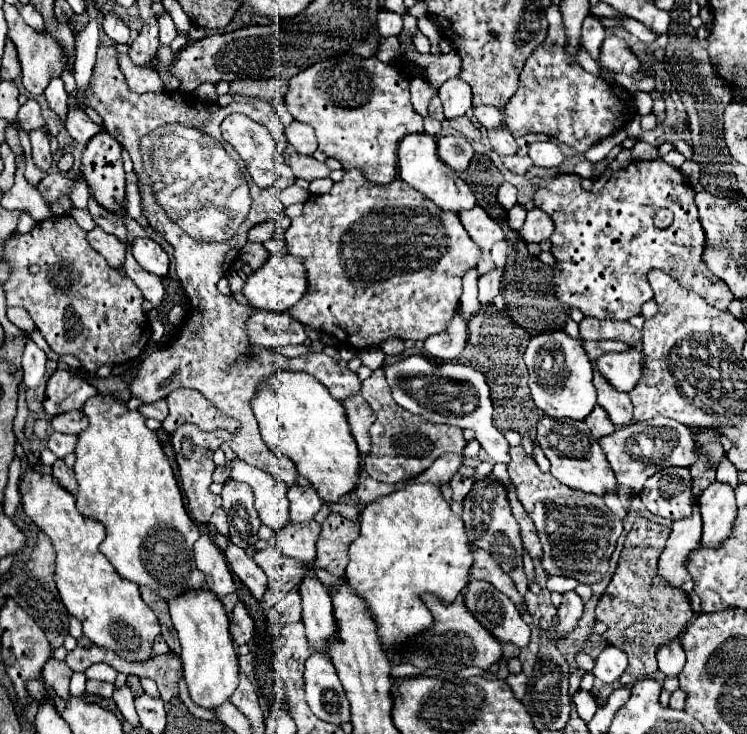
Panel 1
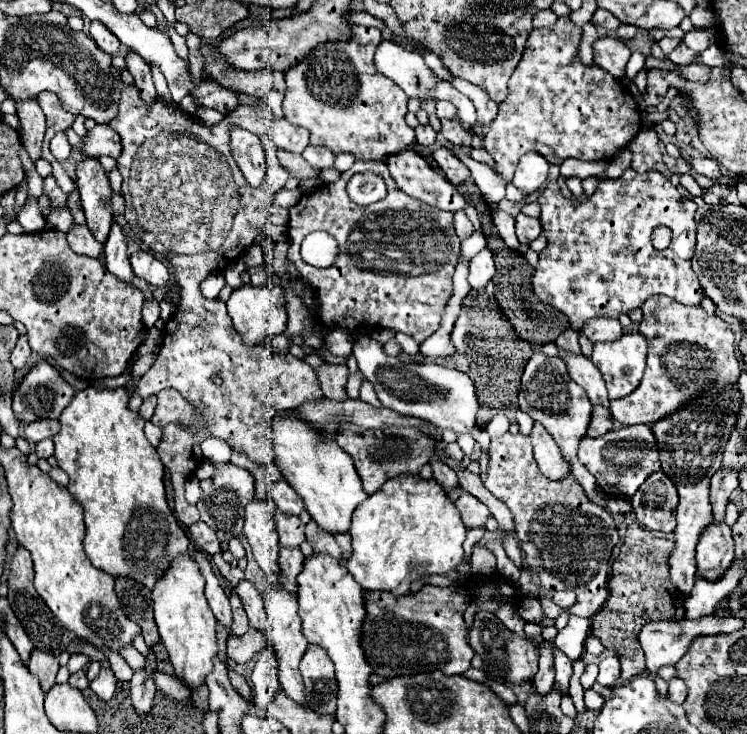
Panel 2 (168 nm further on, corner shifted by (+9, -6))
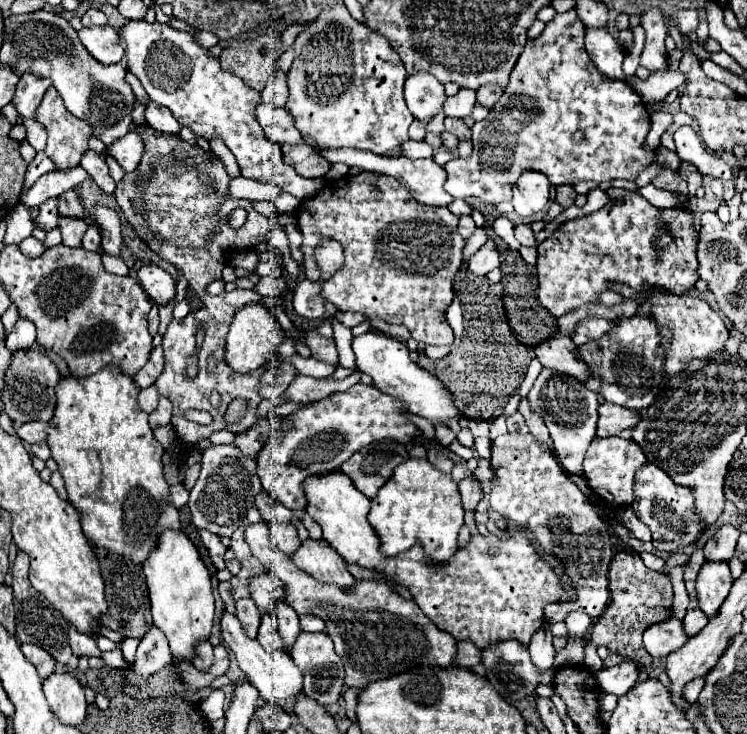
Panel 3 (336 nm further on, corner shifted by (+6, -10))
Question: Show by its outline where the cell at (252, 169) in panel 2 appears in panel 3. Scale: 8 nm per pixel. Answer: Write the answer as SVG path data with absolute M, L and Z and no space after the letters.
M129 20L121 30L127 52L127 68L141 80L149 98L173 112L173 116L187 124L195 136L221 136L227 148L237 158L241 176L277 184L283 192L299 198L300 202L313 198L317 190L323 190L323 178L303 178L283 162L281 146L269 142L259 122L255 120L255 106L259 104L257 90L249 88L241 78L223 72L217 58L211 58L205 48L201 48L191 32L173 30L169 24Z

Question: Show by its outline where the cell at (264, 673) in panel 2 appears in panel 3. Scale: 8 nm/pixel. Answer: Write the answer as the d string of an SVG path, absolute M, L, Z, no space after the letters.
M273 606L273 610L279 618L279 634L285 642L285 650L283 652L291 652L297 636L301 634L301 628L299 628L299 616L297 612L291 608L291 606Z

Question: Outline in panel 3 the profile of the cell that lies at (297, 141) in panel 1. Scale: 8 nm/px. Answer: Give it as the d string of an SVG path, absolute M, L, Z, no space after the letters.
M273 104L257 106L257 122L263 126L265 134L277 144L297 144L301 142L301 132L295 128L291 114L285 108Z

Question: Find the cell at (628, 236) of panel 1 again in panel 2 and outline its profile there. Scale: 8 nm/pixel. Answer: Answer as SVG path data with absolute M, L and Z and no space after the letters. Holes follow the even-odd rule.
M628 168L618 180L600 180L596 192L582 204L574 204L564 198L558 182L550 182L538 204L542 206L540 222L548 236L548 246L540 252L540 260L532 276L532 288L544 304L554 306L568 316L570 328L580 330L586 320L596 316L618 318L620 314L628 314L630 310L642 306L652 294L664 294L682 304L700 304L702 286L690 268L696 246L694 214L698 206L692 200L686 200L660 172L638 174ZM656 226L668 226L674 232L672 244L666 250L656 250L652 246L650 234Z

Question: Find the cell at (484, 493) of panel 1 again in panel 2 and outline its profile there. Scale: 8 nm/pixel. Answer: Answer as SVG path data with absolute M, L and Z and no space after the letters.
M468 492L460 494L460 498L456 500L456 508L460 510L460 516L466 522L466 528L484 526L488 516L490 516L490 510L478 498L474 498Z

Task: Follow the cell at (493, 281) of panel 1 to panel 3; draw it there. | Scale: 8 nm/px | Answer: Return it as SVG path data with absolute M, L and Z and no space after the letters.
M481 246L477 254L469 260L469 270L475 276L487 276L495 268L499 268L499 254L495 248L489 246Z

